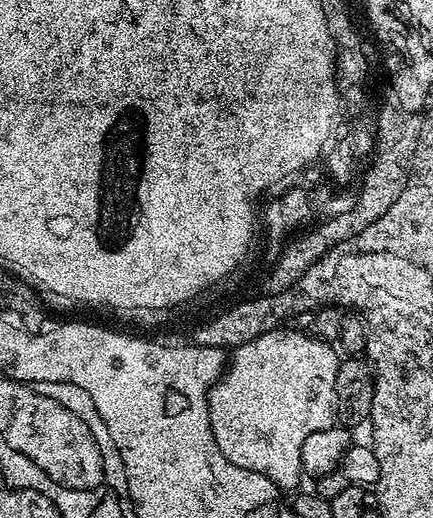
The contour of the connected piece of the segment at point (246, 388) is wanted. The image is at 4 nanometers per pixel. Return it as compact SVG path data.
M278 329L255 337L255 341L247 341L247 345L232 348L221 378L209 389L211 433L231 465L263 473L263 477L270 479L282 492L294 490L292 487L303 479L303 441L307 441L311 433L319 433L319 429L327 429L335 423L335 377L339 355L329 347L328 342L315 340L298 329Z

